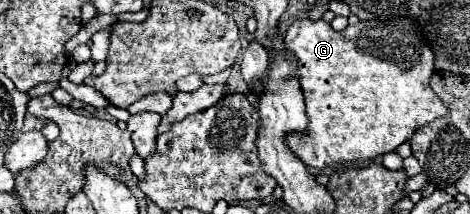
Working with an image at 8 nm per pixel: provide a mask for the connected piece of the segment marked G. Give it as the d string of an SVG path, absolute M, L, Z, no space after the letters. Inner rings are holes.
M399 17L399 19L389 19L389 21L381 21L381 19L371 19L371 21L359 21L355 25L347 25L343 31L335 31L329 23L325 23L323 19L319 21L309 21L309 19L297 19L285 35L285 47L297 57L299 61L299 69L297 69L297 77L301 79L301 87L305 93L305 107L307 107L307 117L309 117L309 125L307 125L307 135L293 139L293 135L289 137L289 145L295 151L297 157L301 157L301 161L311 167L311 169L323 169L323 167L349 167L355 163L367 163L373 161L375 157L381 157L385 153L395 151L401 143L409 141L413 137L413 133L417 129L421 129L423 125L449 115L449 109L441 103L441 99L433 93L429 81L431 75L435 71L435 53L429 47L421 27L417 21L409 19L409 17Z

